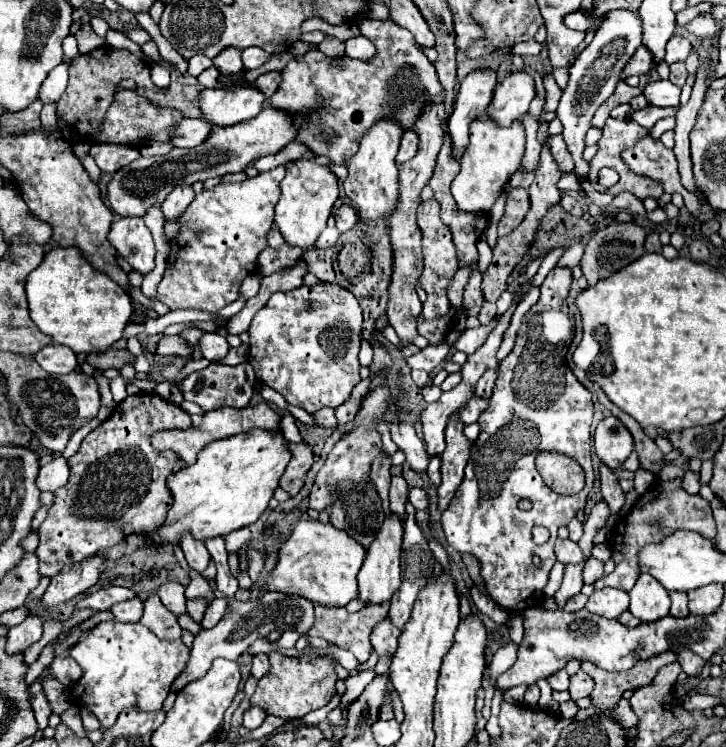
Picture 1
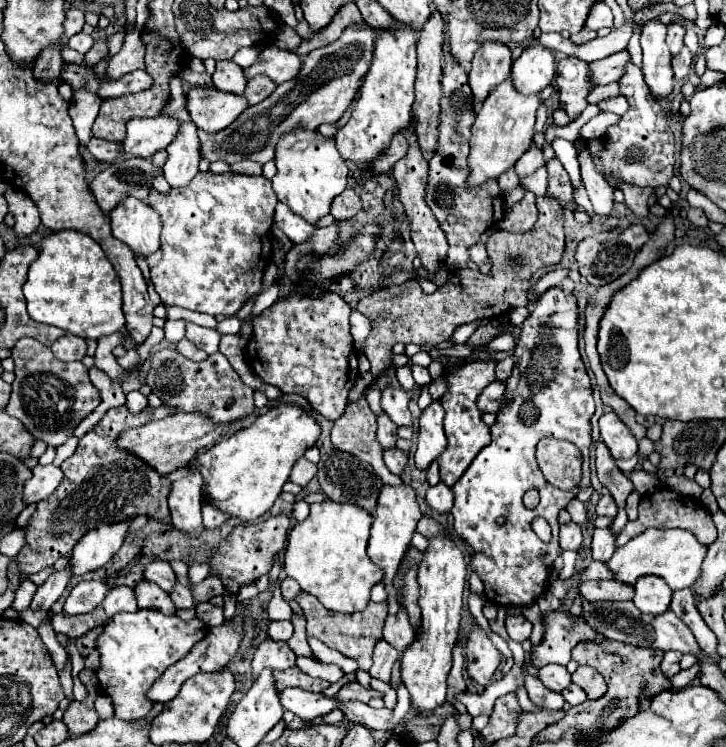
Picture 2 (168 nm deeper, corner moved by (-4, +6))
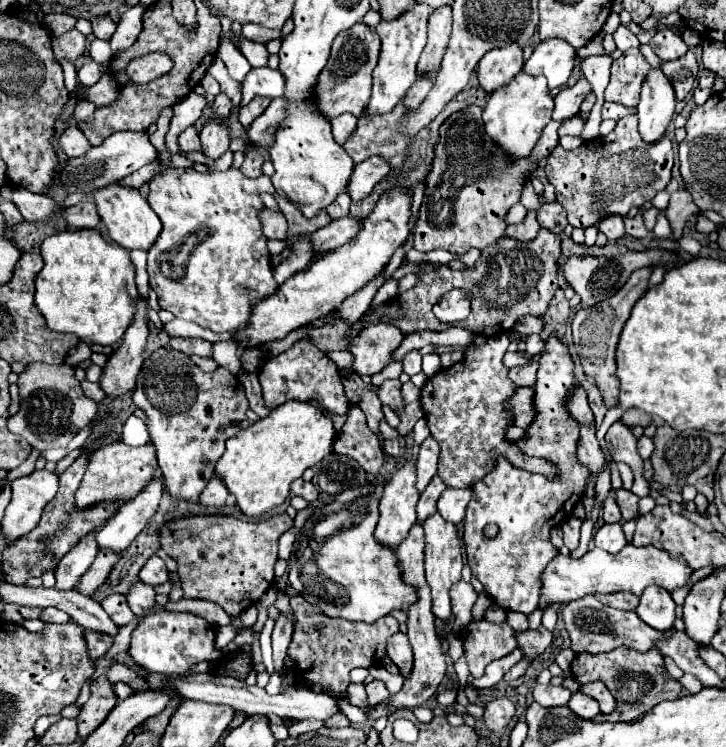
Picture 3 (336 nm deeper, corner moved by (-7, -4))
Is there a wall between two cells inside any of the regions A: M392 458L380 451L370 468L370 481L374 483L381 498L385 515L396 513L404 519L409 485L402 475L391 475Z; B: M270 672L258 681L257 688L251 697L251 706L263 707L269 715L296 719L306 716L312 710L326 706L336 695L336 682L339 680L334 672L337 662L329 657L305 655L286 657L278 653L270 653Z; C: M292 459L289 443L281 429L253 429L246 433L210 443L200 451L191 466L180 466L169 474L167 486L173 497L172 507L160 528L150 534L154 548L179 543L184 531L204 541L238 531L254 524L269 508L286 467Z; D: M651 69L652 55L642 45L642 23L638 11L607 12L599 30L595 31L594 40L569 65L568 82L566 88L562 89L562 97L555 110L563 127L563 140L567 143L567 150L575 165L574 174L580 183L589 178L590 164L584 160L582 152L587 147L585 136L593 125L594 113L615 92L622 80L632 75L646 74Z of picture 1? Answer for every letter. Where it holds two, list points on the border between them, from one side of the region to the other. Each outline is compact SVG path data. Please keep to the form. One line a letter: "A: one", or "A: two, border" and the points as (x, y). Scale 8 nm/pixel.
A: two, border (391, 475), (388, 489), (388, 506), (391, 512)
B: one
C: one
D: two, border (641, 44), (627, 61), (622, 71), (622, 79)

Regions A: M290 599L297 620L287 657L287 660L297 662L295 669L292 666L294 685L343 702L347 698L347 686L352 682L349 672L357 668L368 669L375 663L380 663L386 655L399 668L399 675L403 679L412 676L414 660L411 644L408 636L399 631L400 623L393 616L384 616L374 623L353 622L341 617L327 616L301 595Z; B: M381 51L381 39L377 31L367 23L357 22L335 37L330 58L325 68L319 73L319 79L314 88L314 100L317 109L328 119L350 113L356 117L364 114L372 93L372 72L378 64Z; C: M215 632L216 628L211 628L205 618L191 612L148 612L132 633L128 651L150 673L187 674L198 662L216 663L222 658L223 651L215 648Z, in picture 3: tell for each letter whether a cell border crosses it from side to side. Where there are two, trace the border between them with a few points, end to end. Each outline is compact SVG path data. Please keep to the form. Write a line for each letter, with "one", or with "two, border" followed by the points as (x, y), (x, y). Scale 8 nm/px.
A: two, border (399, 632), (397, 631), (386, 640), (386, 654)
B: one
C: one

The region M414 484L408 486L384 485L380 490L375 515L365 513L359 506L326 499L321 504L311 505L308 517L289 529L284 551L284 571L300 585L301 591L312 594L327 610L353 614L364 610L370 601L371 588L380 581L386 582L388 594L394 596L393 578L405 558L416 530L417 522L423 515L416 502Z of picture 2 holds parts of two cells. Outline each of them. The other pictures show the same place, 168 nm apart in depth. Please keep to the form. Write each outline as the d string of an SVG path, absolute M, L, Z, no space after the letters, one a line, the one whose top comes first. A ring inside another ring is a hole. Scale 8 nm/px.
M414 484L400 487L384 485L380 490L378 505L370 527L367 555L369 561L378 566L383 573L383 581L386 582L390 596L394 596L393 578L411 545L417 522L423 515L416 502L417 495L414 487Z
M326 499L321 504L311 505L308 517L289 529L284 551L284 571L300 585L301 591L312 594L327 610L337 613L353 614L364 610L370 601L371 588L383 580L378 566L369 561L367 545L373 515L365 513L359 506Z

